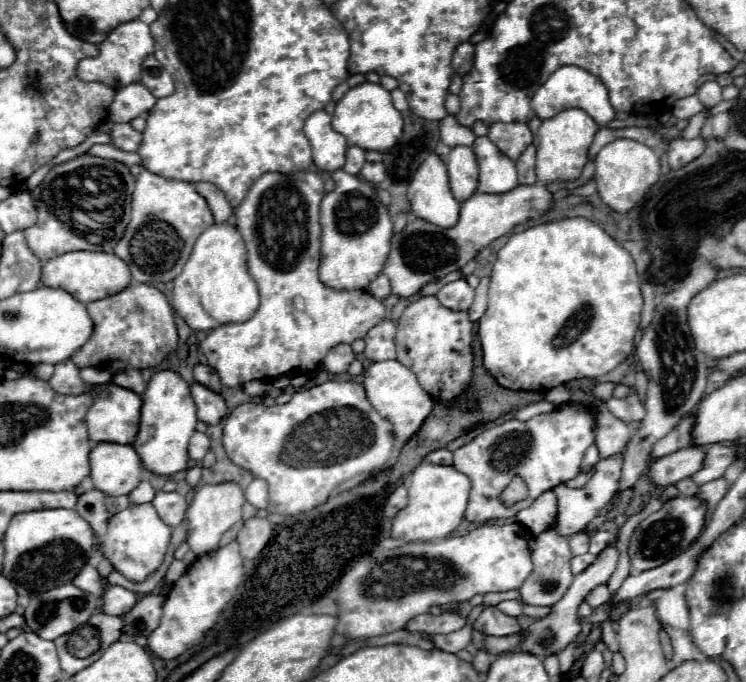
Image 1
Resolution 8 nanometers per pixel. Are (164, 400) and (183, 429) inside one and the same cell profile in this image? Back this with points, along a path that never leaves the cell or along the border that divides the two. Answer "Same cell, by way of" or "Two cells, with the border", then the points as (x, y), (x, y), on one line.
Same cell, by way of (184, 425)

